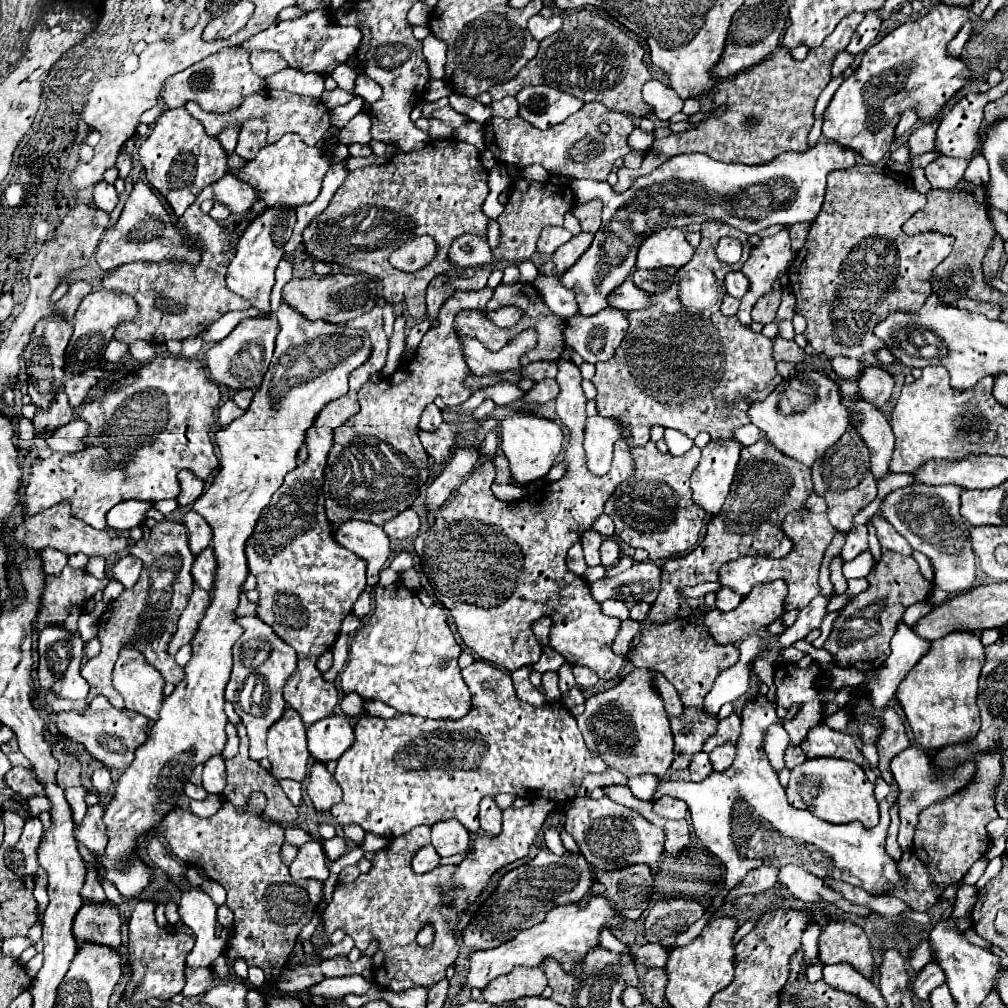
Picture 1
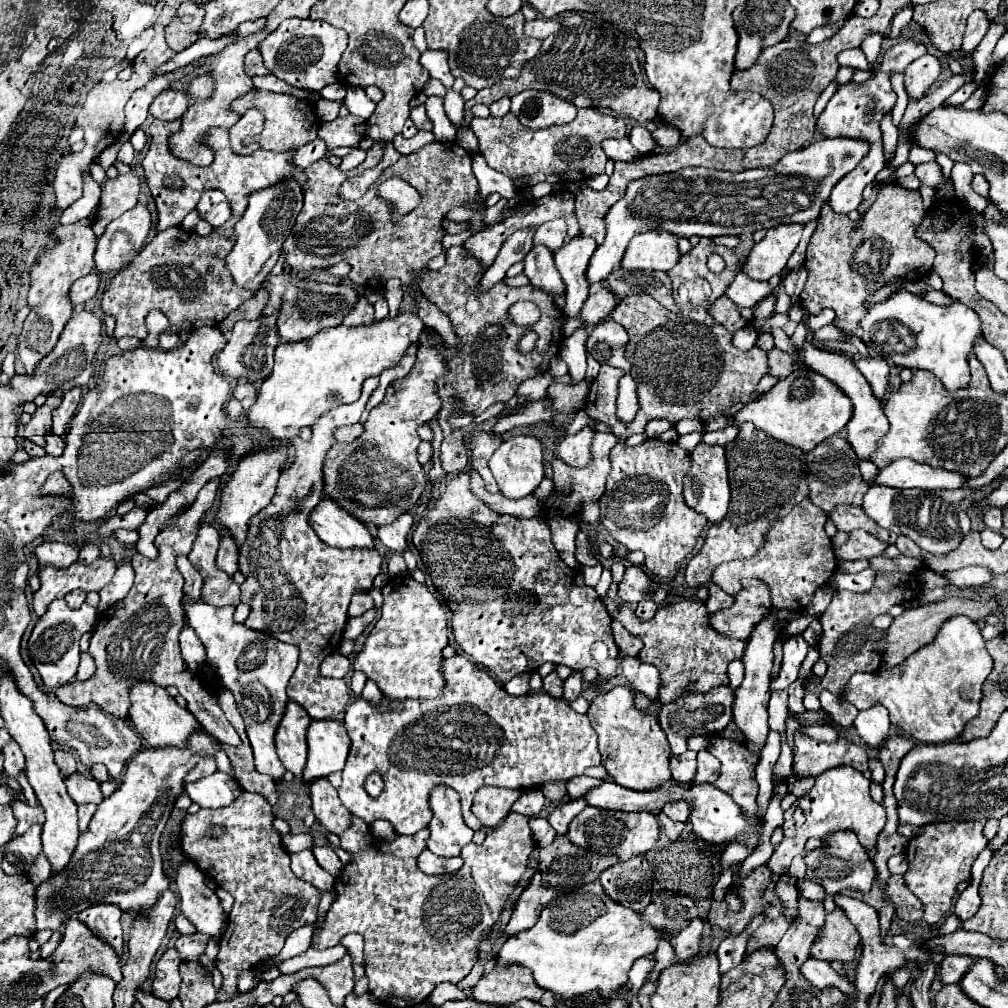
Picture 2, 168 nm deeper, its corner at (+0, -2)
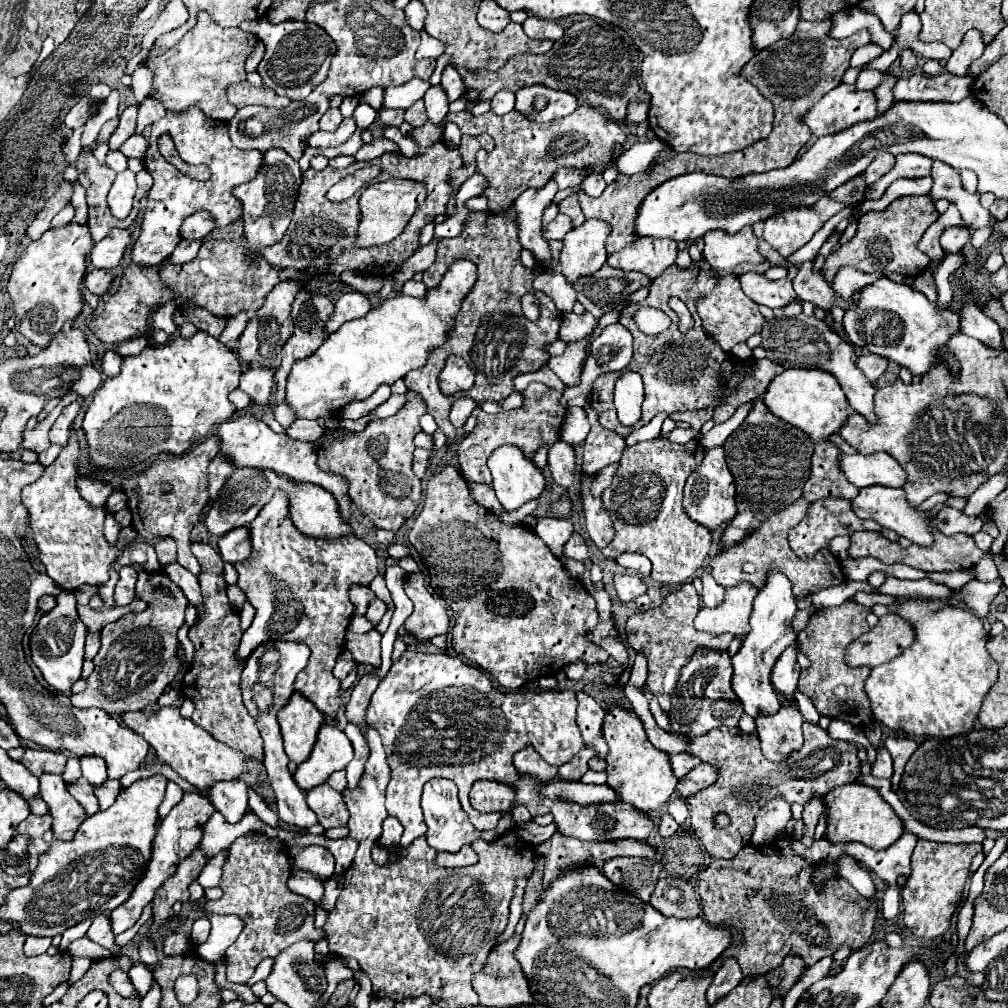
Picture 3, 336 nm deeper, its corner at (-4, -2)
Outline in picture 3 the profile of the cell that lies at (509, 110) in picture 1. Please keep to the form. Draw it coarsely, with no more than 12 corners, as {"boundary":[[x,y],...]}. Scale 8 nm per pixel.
{"boundary":[[500,91],[492,97],[494,113],[506,115],[514,109],[514,93]]}

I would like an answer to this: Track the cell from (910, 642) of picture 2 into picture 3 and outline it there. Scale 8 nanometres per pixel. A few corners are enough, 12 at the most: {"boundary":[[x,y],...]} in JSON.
{"boundary":[[894,613],[846,649],[848,667],[878,667],[914,641]]}

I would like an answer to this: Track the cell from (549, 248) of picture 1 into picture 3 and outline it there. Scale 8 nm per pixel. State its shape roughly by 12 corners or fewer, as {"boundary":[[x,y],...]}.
{"boundary":[[558,213],[552,223],[544,225],[544,239],[562,239],[572,221]]}

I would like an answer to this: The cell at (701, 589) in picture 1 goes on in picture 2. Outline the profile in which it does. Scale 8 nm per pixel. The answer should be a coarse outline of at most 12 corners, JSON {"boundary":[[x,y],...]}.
{"boundary":[[628,567],[618,597],[628,605],[664,603],[668,587],[642,567]]}

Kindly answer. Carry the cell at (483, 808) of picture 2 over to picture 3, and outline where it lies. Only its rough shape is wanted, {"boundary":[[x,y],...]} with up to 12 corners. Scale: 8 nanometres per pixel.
{"boundary":[[476,781],[470,803],[482,813],[510,811],[514,789]]}

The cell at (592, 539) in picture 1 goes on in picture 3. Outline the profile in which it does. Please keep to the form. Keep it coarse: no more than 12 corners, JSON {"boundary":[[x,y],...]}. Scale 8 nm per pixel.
{"boundary":[[572,533],[564,555],[586,561],[588,543],[580,533]]}

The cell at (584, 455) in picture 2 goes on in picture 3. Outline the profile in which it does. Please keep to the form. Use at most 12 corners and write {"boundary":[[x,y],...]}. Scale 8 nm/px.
{"boundary":[[564,441],[548,449],[548,469],[566,489],[578,481],[574,449]]}

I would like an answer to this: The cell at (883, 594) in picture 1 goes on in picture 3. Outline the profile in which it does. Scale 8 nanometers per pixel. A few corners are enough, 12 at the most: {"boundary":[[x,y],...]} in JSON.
{"boundary":[[818,609],[798,633],[802,693],[820,715],[872,721],[868,667],[844,663],[870,609]]}

